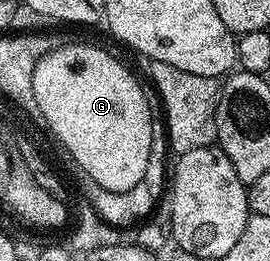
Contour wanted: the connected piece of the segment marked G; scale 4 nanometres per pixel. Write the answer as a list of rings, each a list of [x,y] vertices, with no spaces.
[[[74,42],[71,46],[55,45],[54,49],[49,50],[40,60],[40,64],[36,64],[36,72],[32,76],[32,92],[36,96],[37,113],[42,114],[47,128],[54,133],[55,140],[70,153],[71,160],[91,178],[89,181],[93,185],[104,188],[108,192],[128,192],[132,188],[143,185],[148,168],[148,156],[152,156],[152,132],[156,119],[154,119],[153,112],[150,111],[150,98],[146,95],[145,88],[138,83],[137,76],[116,55],[109,54],[102,46],[89,46],[86,42]]]

